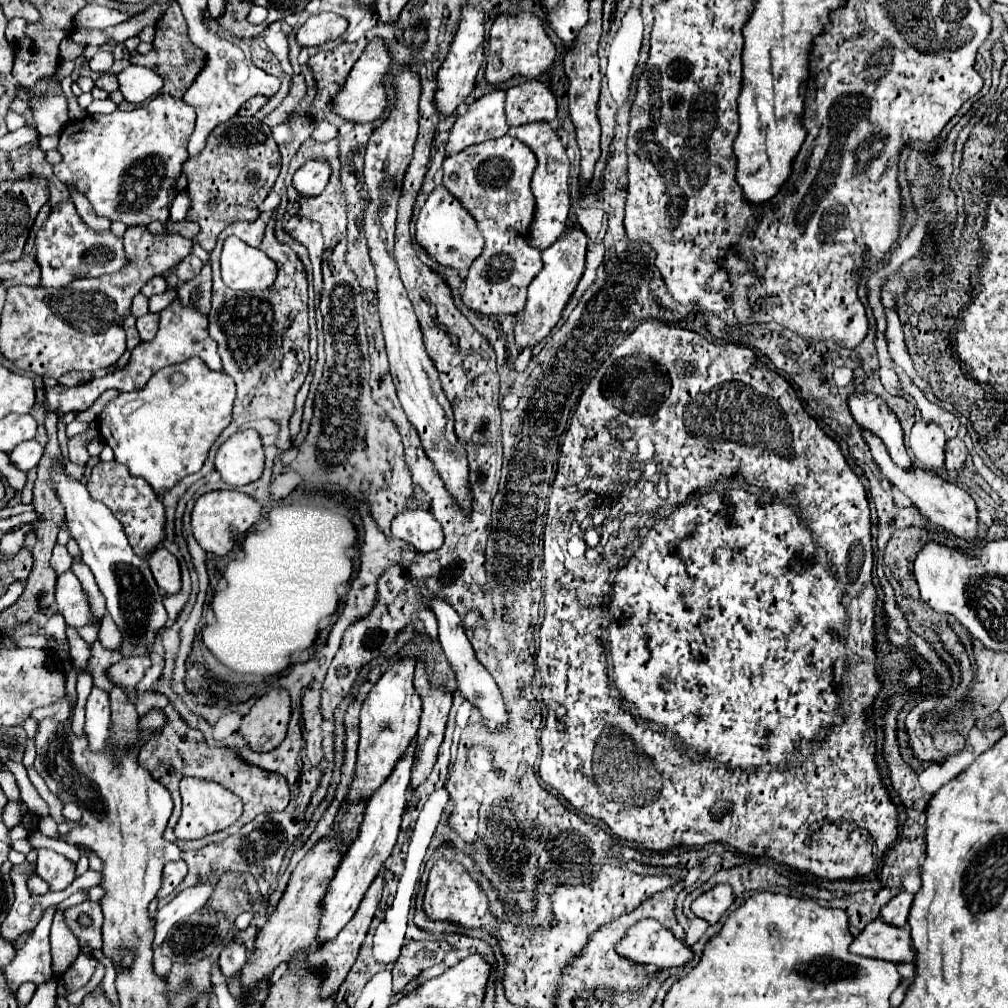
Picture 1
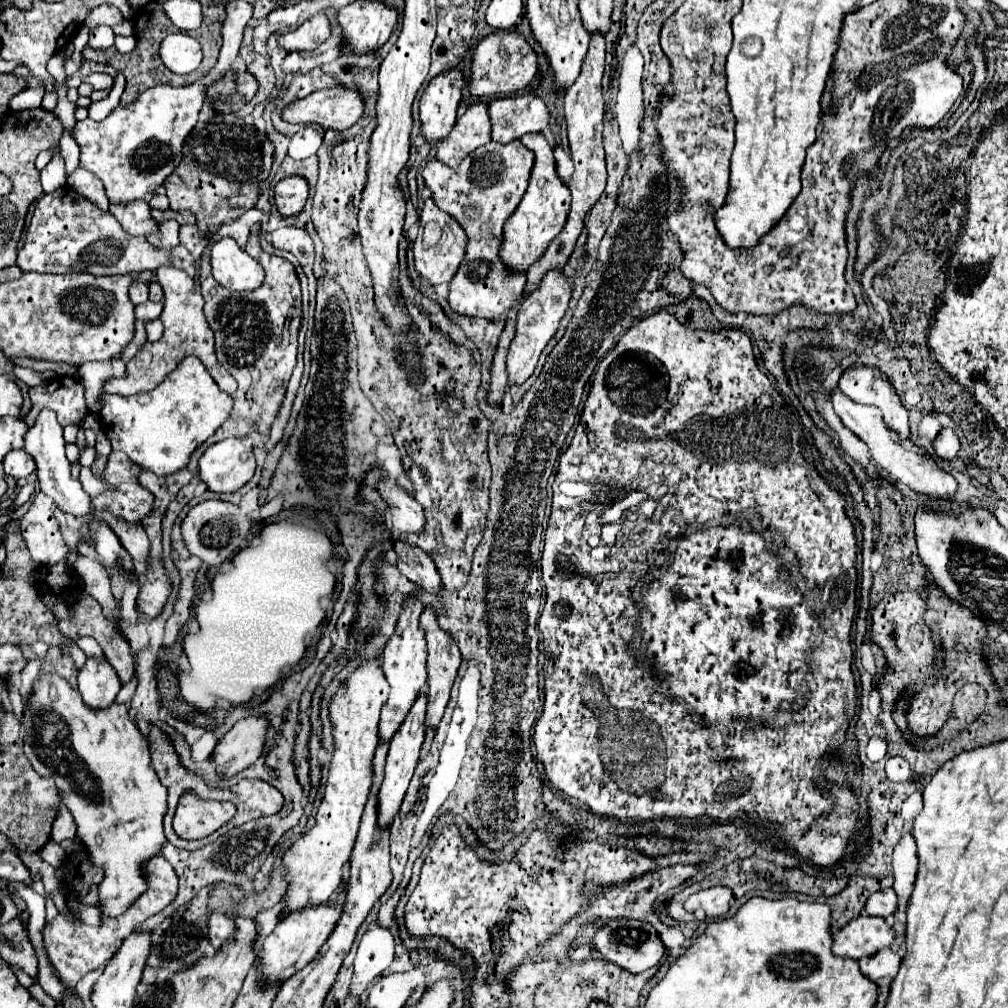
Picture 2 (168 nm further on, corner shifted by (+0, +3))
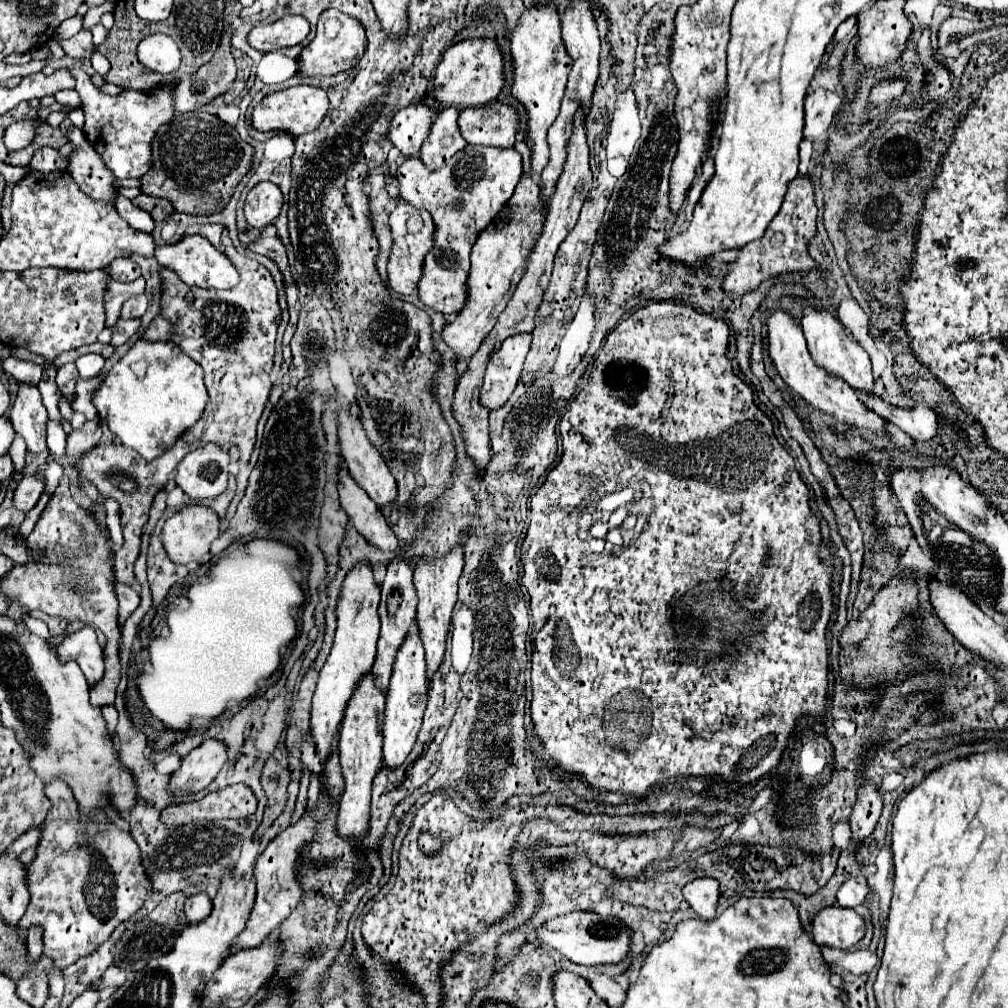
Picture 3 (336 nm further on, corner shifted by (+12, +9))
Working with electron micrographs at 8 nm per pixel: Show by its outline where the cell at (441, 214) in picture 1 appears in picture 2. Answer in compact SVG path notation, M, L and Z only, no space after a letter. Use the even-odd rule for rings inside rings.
M427 199L423 209L421 209L421 215L419 215L419 235L417 235L417 241L413 243L413 255L415 255L415 267L417 271L423 275L425 283L431 283L431 285L441 285L441 283L447 283L455 277L463 257L465 257L465 249L467 249L467 233L463 231L463 227L455 221L455 217L451 217L449 213L441 211L433 199ZM429 221L437 221L443 235L439 239L439 243L435 247L423 247L423 225L429 223Z

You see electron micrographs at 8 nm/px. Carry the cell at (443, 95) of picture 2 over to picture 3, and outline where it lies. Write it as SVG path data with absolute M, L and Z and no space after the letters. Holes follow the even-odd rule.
M417 103L397 111L391 119L387 139L401 151L405 157L417 157L423 139L429 135L435 111Z

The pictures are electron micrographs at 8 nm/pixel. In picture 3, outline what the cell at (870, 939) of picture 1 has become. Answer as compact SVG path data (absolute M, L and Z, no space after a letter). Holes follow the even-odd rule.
M839 905L825 907L813 917L813 941L817 945L829 945L837 949L849 949L865 935L865 921L853 909Z

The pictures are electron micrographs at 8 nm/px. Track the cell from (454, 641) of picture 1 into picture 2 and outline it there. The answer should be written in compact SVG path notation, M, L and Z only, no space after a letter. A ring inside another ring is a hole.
M395 541L393 549L397 551L397 567L409 581L429 593L443 591L435 563L431 561L431 557L427 557L427 553L423 553L423 549L407 545L403 541Z

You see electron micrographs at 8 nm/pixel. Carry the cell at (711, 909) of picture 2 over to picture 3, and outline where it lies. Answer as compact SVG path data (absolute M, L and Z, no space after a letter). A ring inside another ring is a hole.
M711 877L693 879L683 887L683 897L701 919L713 919L719 901L719 883Z

